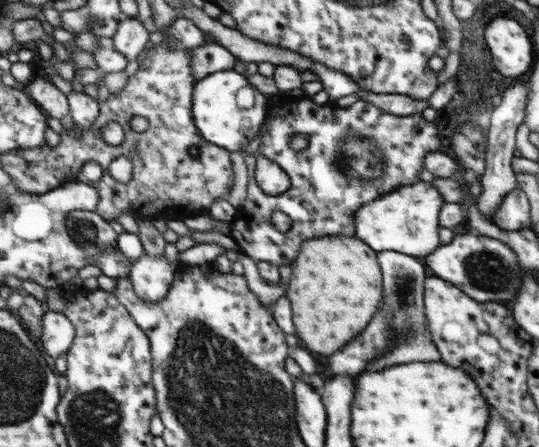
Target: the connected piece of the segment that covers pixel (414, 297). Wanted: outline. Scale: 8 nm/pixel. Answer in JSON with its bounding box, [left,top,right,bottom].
[370,252,440,370]

